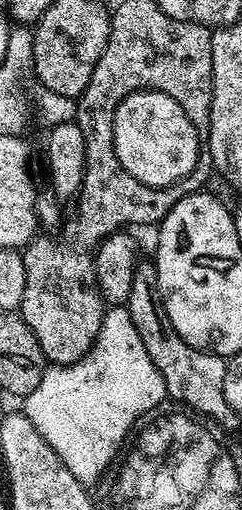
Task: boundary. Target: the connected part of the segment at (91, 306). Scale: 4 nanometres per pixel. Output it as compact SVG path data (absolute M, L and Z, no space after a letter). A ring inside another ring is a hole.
M37 235L24 246L26 291L22 291L18 312L30 331L34 331L34 339L38 339L38 347L42 347L45 358L52 365L69 365L92 350L102 327L106 302L96 288L93 254L59 244L62 244L59 240Z

